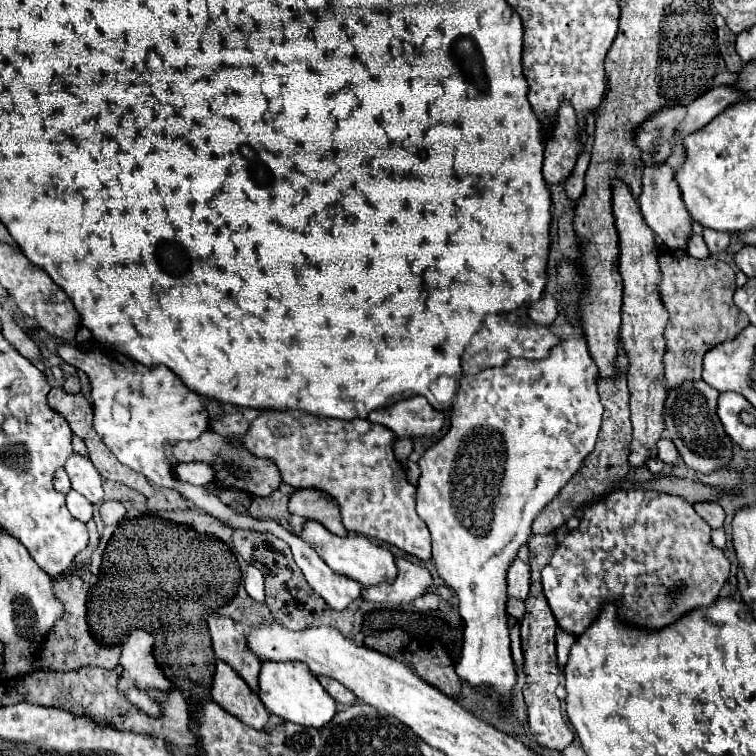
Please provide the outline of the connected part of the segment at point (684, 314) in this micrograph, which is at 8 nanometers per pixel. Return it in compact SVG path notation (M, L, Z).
M669 250L659 256L661 284L659 296L669 312L669 324L665 330L665 388L675 390L685 380L701 380L703 356L713 346L733 340L743 328L749 326L749 318L737 310L733 302L735 270L717 258L697 260L683 250Z

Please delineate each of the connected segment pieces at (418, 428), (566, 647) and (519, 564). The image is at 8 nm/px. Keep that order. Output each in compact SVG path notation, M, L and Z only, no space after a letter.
M413 396L395 402L393 406L373 410L367 420L393 430L399 438L411 438L423 434L437 434L445 422L445 416L441 410L435 410L425 396Z
M557 628L555 638L557 638L557 656L559 656L559 666L565 668L565 662L567 662L567 658L569 658L567 654L569 654L571 644L575 642L575 638L573 638L573 634L569 634L569 632L565 632L565 630L559 630L559 628Z
M515 558L507 572L507 594L515 598L527 598L529 594L529 564Z

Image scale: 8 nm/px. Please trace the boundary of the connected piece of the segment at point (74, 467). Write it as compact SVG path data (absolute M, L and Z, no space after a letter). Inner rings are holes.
M73 454L65 464L65 472L71 478L71 488L83 494L91 504L103 502L103 478L99 476L93 462L81 454Z

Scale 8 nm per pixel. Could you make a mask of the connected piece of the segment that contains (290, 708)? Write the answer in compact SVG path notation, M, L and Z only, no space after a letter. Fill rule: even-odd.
M263 662L259 674L259 688L259 698L265 708L283 720L309 728L323 728L337 714L337 702L327 694L327 690L309 672L309 668L299 662Z

